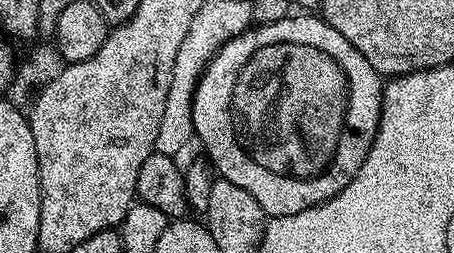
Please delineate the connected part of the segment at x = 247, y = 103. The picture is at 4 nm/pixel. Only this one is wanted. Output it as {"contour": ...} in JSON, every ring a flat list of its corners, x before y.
{"contour":[[290,16,279,20,270,26,257,26,238,35,237,38,223,43,217,53,209,61,197,81,193,93,193,132,196,141,205,145,208,161,220,177,226,178,231,184,239,184,243,192,251,192,255,200,265,209,266,215,278,218,291,216,295,212,303,212,312,206,318,206,329,198,334,198,353,177,359,172,363,160,367,160,367,152,377,135,377,125,381,119,381,95,383,93,383,78,371,64,349,43,335,28,326,24,320,16]]}

